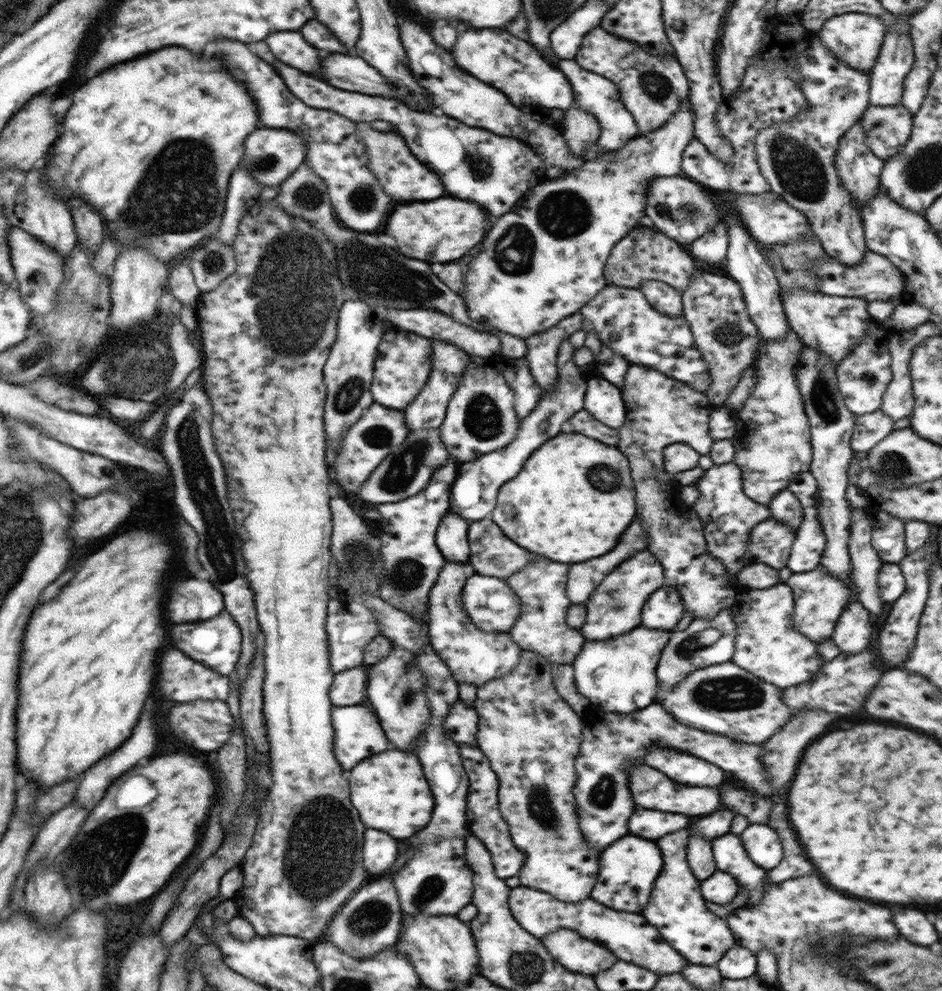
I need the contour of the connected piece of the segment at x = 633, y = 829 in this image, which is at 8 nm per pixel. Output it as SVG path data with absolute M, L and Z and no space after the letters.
M638 808L628 822L630 834L636 834L646 840L656 840L668 832L676 832L680 828L686 828L688 818L682 814L668 814L668 812L656 812L656 810L644 810Z

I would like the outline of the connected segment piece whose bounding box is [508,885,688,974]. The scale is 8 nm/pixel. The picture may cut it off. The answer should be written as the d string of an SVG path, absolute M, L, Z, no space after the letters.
M520 885L510 890L508 900L514 919L534 937L542 938L548 935L548 932L554 932L556 928L576 928L584 938L602 942L616 954L616 958L628 960L656 974L676 974L688 964L684 956L680 956L668 942L662 940L658 928L648 924L642 916L616 912L612 908L596 904L596 900L590 898L588 897L582 904L566 904L552 895L548 896L548 893Z

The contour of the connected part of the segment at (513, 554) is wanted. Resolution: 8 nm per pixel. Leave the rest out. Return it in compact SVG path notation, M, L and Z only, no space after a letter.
M491 518L472 521L468 527L467 537L470 548L468 564L471 572L480 576L494 576L506 581L512 574L526 568L526 564L530 564L534 558L532 552L526 552L524 548L508 540Z

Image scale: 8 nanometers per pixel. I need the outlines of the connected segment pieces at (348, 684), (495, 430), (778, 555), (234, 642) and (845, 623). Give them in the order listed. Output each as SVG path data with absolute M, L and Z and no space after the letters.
M360 664L335 674L328 692L333 706L352 706L366 702L367 668L368 666Z
M473 357L471 366L464 372L456 392L448 402L446 416L439 426L439 431L451 458L457 463L465 463L510 444L516 438L520 422L521 418L516 415L516 409L514 409L514 391L501 374L500 366L490 359Z
M768 518L750 530L748 553L754 557L755 562L779 571L790 558L794 538L796 533L790 525Z
M224 610L220 615L206 622L176 624L176 632L172 632L172 642L176 648L186 652L196 662L226 676L236 668L236 663L242 655L243 633L240 632L240 626L236 624L235 617Z
M856 600L850 602L840 615L831 638L840 647L840 652L856 654L868 648L872 632L871 614Z

